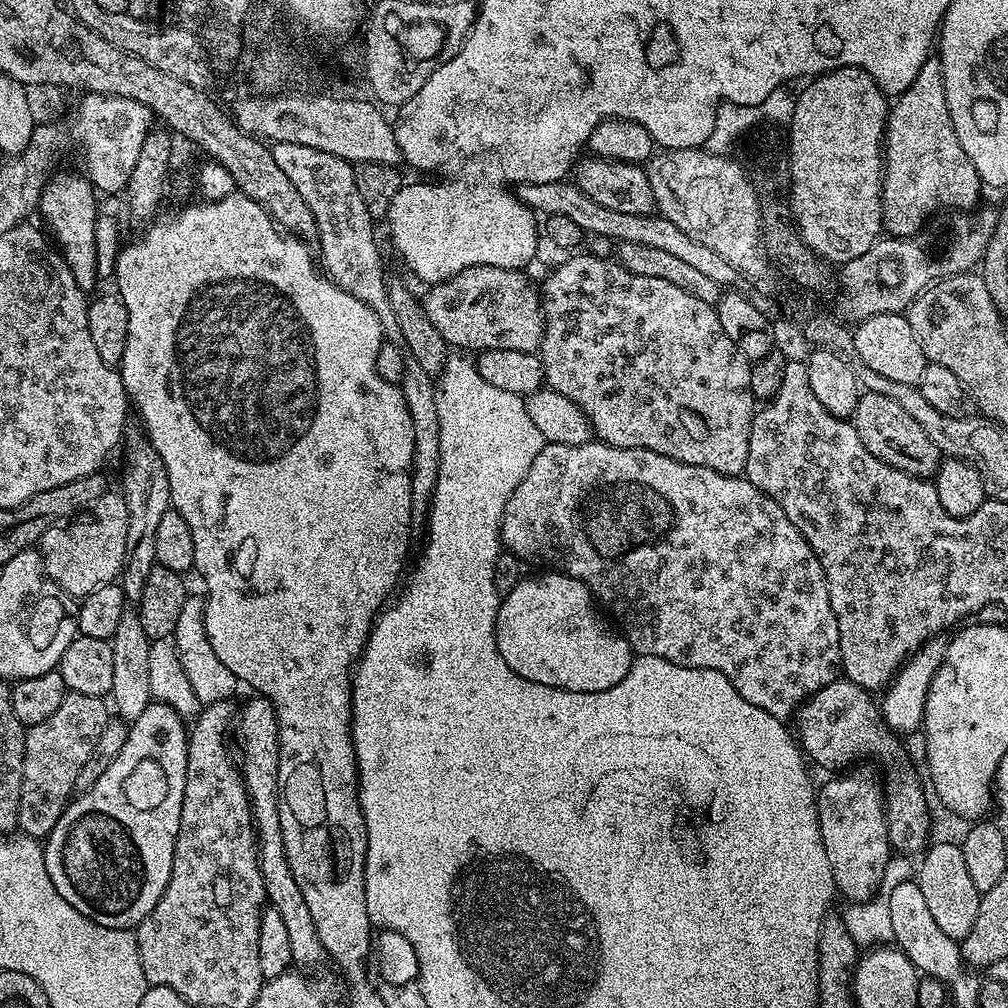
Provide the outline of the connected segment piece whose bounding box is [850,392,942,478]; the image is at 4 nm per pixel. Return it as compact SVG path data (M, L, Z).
M864 392L850 422L858 430L862 446L866 446L866 450L870 450L874 458L906 474L921 478L935 477L937 470L940 469L942 453L938 446L930 442L926 430L922 430L922 426L918 426L918 422L914 422L914 418L910 418L910 414L906 414L906 410L898 406L898 402L894 402L894 398L886 398L886 394Z

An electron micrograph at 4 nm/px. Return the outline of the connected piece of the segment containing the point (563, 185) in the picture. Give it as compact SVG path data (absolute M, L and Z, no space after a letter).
M567 179L558 182L538 182L537 184L517 184L514 193L528 208L539 214L541 217L565 216L570 218L570 222L576 223L584 233L591 234L596 238L603 238L613 242L625 244L626 242L639 242L642 246L654 246L657 250L667 250L669 254L683 260L690 266L695 266L700 273L706 274L713 282L718 282L721 286L732 286L738 280L738 273L726 258L714 254L708 246L702 246L700 242L694 242L690 234L682 234L674 222L670 222L659 214L649 214L646 216L638 214L622 214L618 210L606 210L606 206L598 206L594 198L590 198L580 189L580 185L569 182Z

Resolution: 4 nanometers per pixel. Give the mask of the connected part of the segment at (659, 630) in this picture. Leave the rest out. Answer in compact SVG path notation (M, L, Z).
M589 442L582 446L562 446L561 444L545 443L544 448L538 454L538 458L534 458L534 462L530 466L526 478L522 478L518 490L514 490L514 494L510 494L510 502L506 502L506 510L504 511L502 526L500 527L500 538L503 547L507 549L507 551L513 552L515 556L520 557L521 561L527 562L529 565L531 565L530 563L549 564L547 566L549 569L566 576L573 576L576 580L582 581L584 585L592 591L593 597L595 597L601 605L604 603L605 606L616 615L617 622L615 621L615 623L622 629L623 635L628 637L628 644L636 656L666 658L678 666L686 666L687 668L709 668L710 670L718 670L722 674L728 676L728 680L734 686L734 690L738 690L738 694L742 694L746 698L746 702L750 702L754 706L758 706L770 714L774 714L774 718L787 721L789 717L799 709L804 701L809 700L818 690L822 690L822 686L830 686L830 682L834 682L841 675L838 618L834 618L834 610L830 606L830 594L828 593L822 566L818 562L814 550L806 542L804 535L794 526L794 522L790 522L790 518L786 518L782 506L778 506L778 502L774 502L762 490L758 490L743 475L723 476L709 468L694 466L693 464L683 464L674 458L666 458L662 454L654 454L654 450L615 448L603 442Z

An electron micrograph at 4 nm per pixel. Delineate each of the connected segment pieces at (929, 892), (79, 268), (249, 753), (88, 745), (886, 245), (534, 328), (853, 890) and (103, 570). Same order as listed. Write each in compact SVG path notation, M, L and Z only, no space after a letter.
M959 843L953 844L936 844L923 853L922 859L918 864L918 883L922 890L922 899L926 902L926 907L930 909L930 915L934 917L934 923L939 926L951 940L957 942L965 940L970 934L970 930L974 930L974 922L978 919L978 906L982 893L978 890L978 886L974 886L974 882L970 878L970 873L966 867L966 861L962 855Z
M82 174L72 178L57 178L45 185L40 195L38 212L39 215L44 215L43 227L50 233L70 274L74 274L74 282L78 282L82 291L88 294L96 284L96 272L101 271L98 250L94 250L94 222L98 211L98 193Z
M259 694L251 698L253 700L246 701L244 708L242 704L239 709L238 719L234 724L234 744L235 747L236 744L240 747L238 767L252 807L252 826L256 829L258 866L262 870L262 882L266 886L267 903L274 910L278 910L282 922L286 925L293 965L303 966L305 969L316 968L323 960L326 960L322 938L318 938L318 926L314 926L314 917L306 906L306 898L302 890L298 890L298 882L294 882L294 870L290 870L290 862L286 858L286 842L282 842L280 787L278 786L280 743L278 742L276 707Z
M69 691L62 698L62 706L46 722L33 724L25 731L26 750L18 802L18 828L23 835L46 838L54 830L64 807L73 799L86 758L94 754L94 746L98 746L98 738L102 738L102 730L108 725L110 708L104 703L101 697Z
M995 207L979 209L980 216L968 214L956 228L956 237L937 262L912 236L893 236L876 241L866 254L842 265L838 272L839 287L844 287L844 300L852 307L853 321L859 322L874 314L903 313L937 279L945 276L962 276L973 271L981 263L990 246L996 229L998 212Z
M474 266L462 270L444 283L431 285L427 289L428 297L423 297L422 303L430 322L434 322L438 334L442 334L442 338L453 349L467 350L472 354L490 350L522 350L535 353L544 337L544 310L537 285L535 288L524 275L525 273L520 270Z
M856 770L833 775L836 777L826 781L824 788L822 784L816 801L822 842L834 870L836 890L848 902L871 900L879 893L890 855L881 781L872 780L868 772L852 771Z
M105 491L102 498L95 500L90 507L71 517L67 522L61 522L47 528L38 541L38 551L42 557L42 567L45 576L66 590L73 598L83 598L98 590L98 586L113 583L119 577L124 567L126 554L126 526L128 525L128 511L123 495L119 491Z

